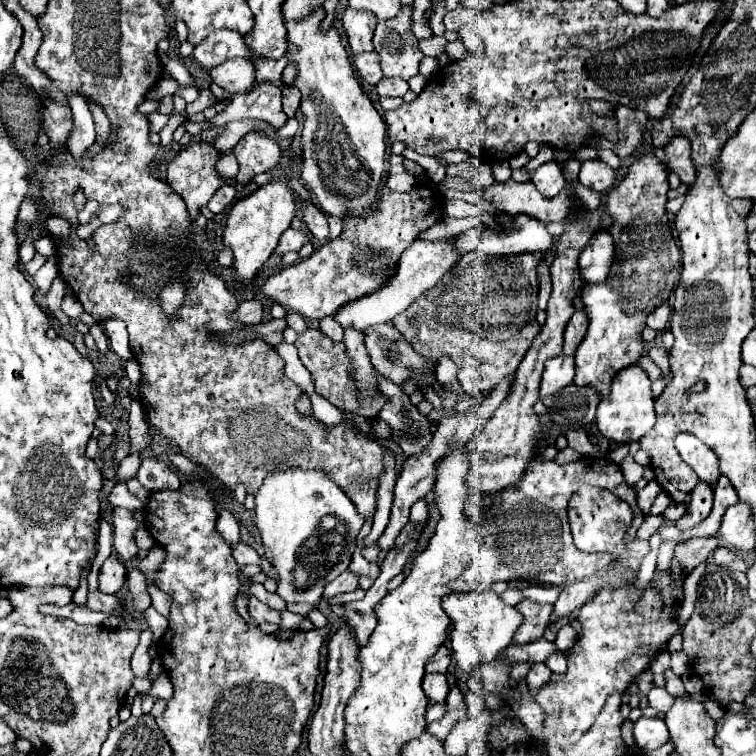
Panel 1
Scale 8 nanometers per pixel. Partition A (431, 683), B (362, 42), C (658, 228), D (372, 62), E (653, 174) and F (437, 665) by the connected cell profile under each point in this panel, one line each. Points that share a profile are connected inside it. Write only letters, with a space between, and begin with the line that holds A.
A
B
C E
D
F

